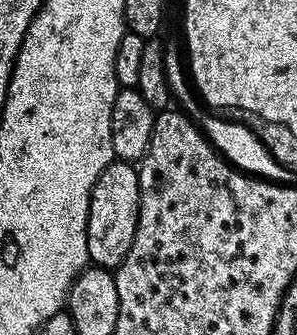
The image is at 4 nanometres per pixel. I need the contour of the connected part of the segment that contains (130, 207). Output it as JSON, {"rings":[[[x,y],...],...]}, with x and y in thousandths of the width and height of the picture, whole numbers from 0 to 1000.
{"rings":[[[374,478],[367,499],[320,531],[320,555],[293,594],[293,761],[310,794],[397,803],[448,737],[448,701],[468,651],[468,510],[438,481]]]}

